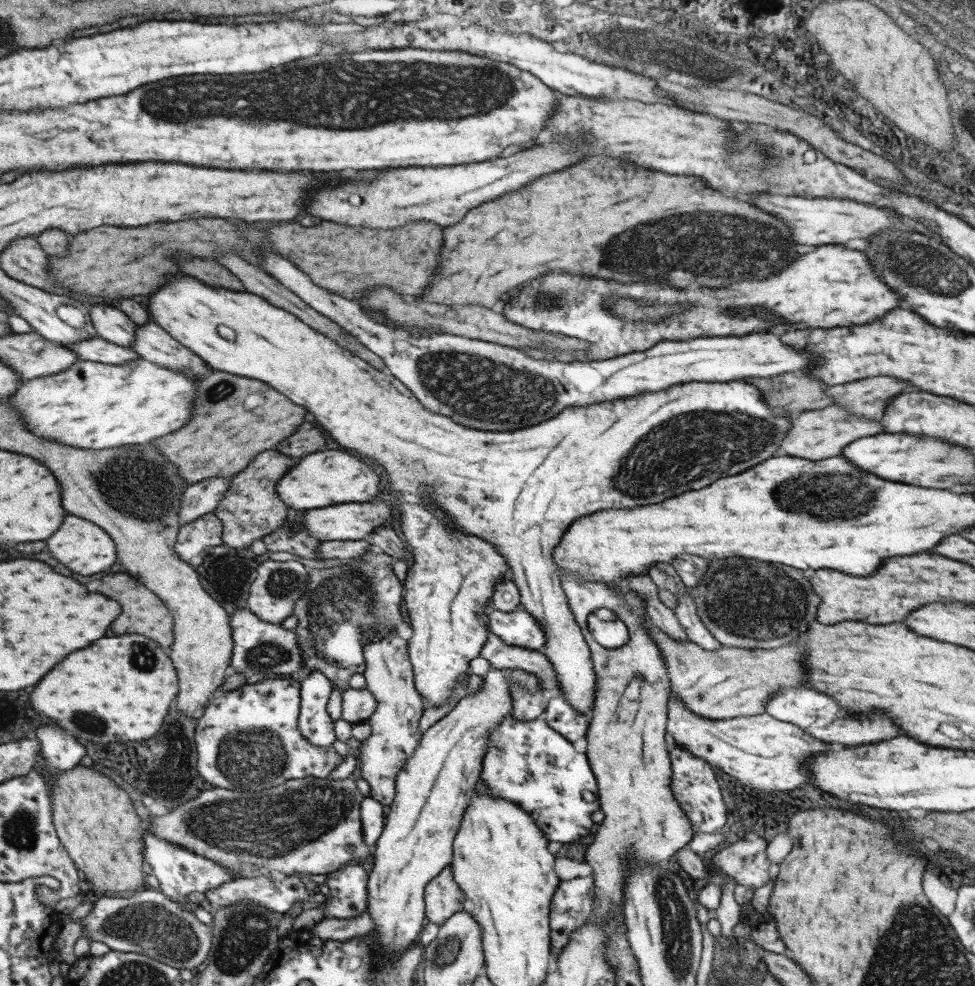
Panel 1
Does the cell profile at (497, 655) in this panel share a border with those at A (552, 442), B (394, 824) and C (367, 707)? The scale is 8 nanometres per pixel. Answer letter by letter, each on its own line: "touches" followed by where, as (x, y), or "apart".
A: touches (551, 666)
B: touches (523, 670)
C: apart

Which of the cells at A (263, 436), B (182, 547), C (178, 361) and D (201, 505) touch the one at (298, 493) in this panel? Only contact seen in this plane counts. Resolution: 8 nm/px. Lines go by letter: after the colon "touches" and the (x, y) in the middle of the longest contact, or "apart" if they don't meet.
A: apart
B: apart
C: apart
D: apart

